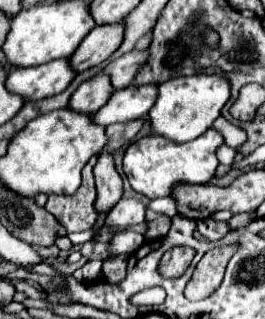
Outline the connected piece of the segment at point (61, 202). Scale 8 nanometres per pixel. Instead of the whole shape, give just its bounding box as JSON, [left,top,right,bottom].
[45,156,97,232]

